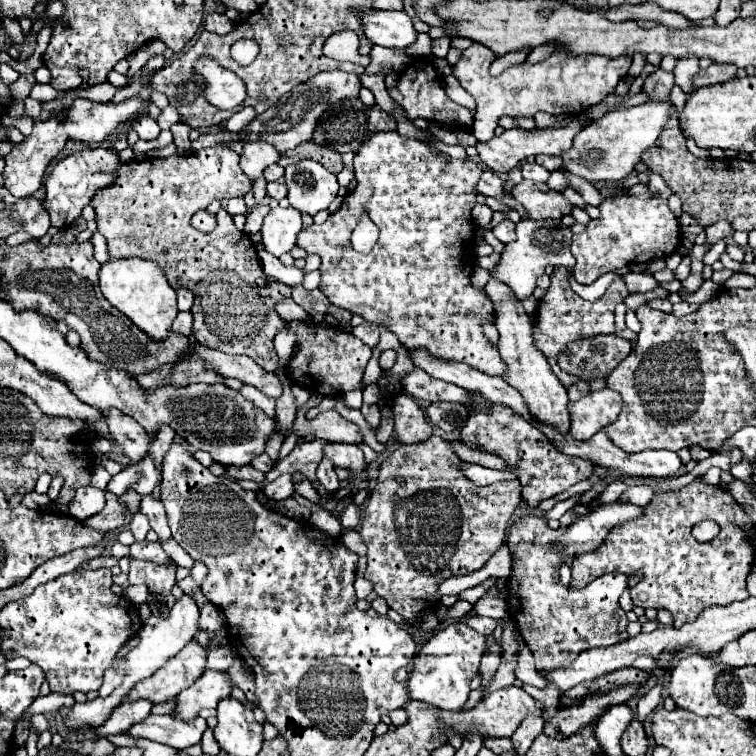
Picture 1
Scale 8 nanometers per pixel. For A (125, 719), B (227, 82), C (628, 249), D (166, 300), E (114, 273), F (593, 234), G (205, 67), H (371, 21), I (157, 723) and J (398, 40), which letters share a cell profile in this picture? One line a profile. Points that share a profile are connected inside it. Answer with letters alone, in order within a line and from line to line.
A
B G
C F
D E
H J
I

